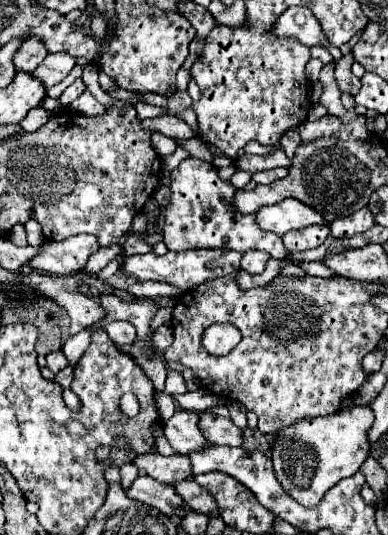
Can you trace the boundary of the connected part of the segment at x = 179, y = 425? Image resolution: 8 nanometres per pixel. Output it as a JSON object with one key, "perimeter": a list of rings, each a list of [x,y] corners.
{"perimeter":[[[178,410],[170,420],[164,422],[164,436],[178,454],[190,454],[210,446],[210,442],[206,442],[204,434],[198,430],[198,420],[198,412]]]}

